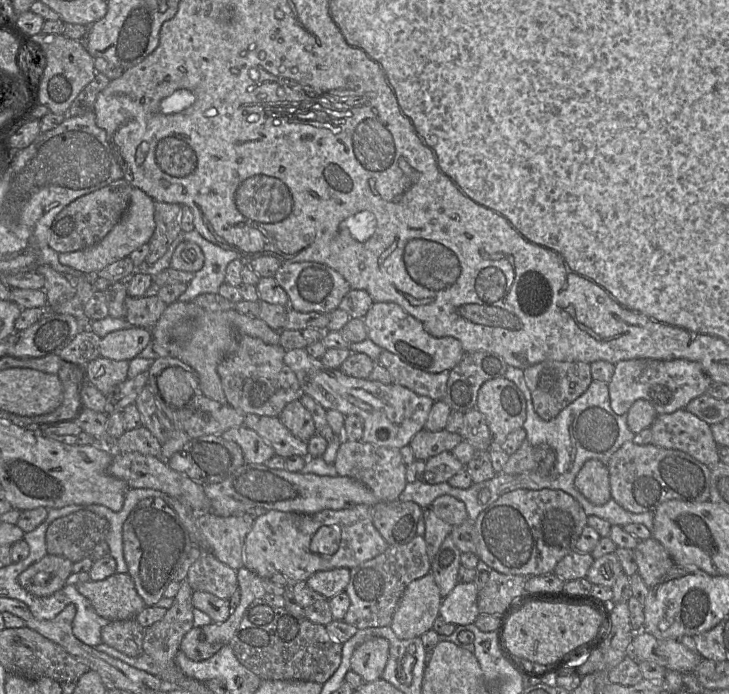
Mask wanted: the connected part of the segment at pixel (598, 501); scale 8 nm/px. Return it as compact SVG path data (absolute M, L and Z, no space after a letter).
M599 460L586 461L574 483L581 494L594 505L603 505L611 498L609 471Z

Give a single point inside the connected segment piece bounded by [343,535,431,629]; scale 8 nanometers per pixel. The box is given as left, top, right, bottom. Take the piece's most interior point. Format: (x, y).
(375, 587)

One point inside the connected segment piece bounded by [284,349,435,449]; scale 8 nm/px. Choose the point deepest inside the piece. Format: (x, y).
(392, 414)

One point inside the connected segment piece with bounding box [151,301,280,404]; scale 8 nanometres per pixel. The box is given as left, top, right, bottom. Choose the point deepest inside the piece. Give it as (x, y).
(200, 338)

